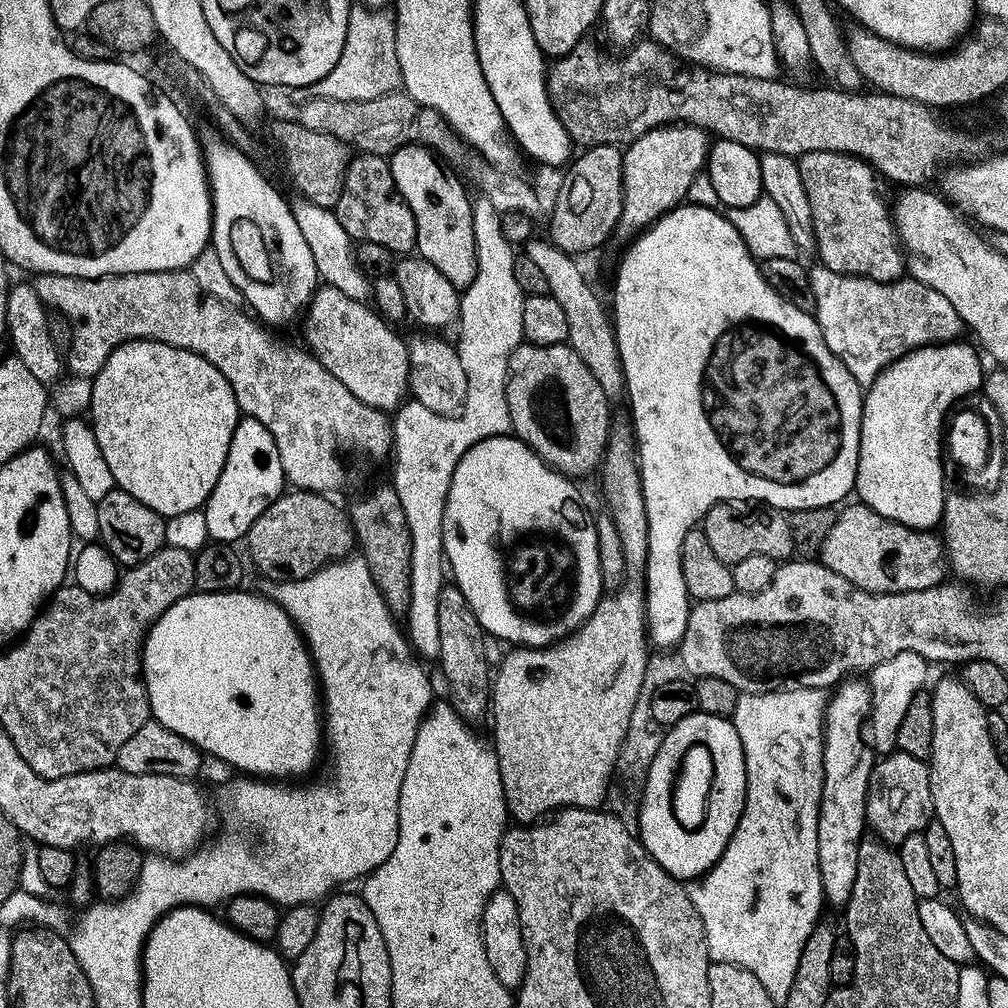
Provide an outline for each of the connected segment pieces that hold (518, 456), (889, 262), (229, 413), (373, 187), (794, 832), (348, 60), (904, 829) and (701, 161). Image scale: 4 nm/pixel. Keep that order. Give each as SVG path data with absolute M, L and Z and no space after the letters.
M512 434L491 436L462 454L446 498L444 559L451 579L466 594L470 610L489 637L497 636L508 646L547 647L572 635L602 599L605 589L599 569L596 521L588 517L574 485Z
M826 150L802 154L798 163L813 214L814 252L820 255L819 263L847 276L865 276L878 282L901 279L906 272L906 257L876 169L859 156Z
M127 340L122 346L118 346L106 358L102 370L92 380L92 402L90 407L90 425L94 438L97 439L98 447L106 458L113 474L115 487L126 490L126 494L134 494L138 502L150 506L162 517L177 516L186 514L195 508L203 509L208 502L208 495L214 490L218 482L218 474L222 474L222 466L226 462L226 454L230 450L230 438L234 438L236 424L242 419L242 413L238 402L234 398L234 390L230 390L230 382L218 374L218 370L206 358L194 354L190 350L182 350L178 346L166 346L166 342L157 340Z
M361 152L349 159L342 194L334 211L338 222L342 222L342 230L353 241L374 242L394 254L408 254L416 247L414 214L402 198L385 157Z
M799 688L789 692L757 692L740 695L730 719L738 730L738 738L742 738L742 754L746 762L744 809L738 826L726 850L722 850L716 865L687 885L688 897L690 902L694 902L694 910L698 910L700 926L706 934L709 961L730 962L734 966L742 966L742 970L750 970L750 974L754 974L754 978L758 978L758 982L766 986L766 994L770 994L770 998L777 1006L786 1002L786 994L790 994L790 986L794 983L794 970L798 970L798 958L802 958L802 946L806 946L806 938L810 938L812 929L821 919L820 907L825 907L826 904L822 882L819 880L818 818L820 795L823 792L824 711L827 708L828 696L823 688Z
M353 6L346 26L346 42L342 46L342 54L334 70L330 70L326 78L311 84L306 92L309 97L315 99L358 102L385 96L400 87L396 22L393 13L388 10Z
M893 750L881 755L872 767L866 790L865 818L867 827L884 843L898 846L934 819L930 794L930 768L925 761Z
M664 124L627 145L623 149L622 214L615 235L635 237L677 207L685 199L695 176L705 171L709 147L709 133L693 124Z

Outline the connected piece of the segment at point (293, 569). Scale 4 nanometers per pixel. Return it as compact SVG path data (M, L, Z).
M288 490L276 497L250 526L246 537L248 556L268 582L301 580L319 568L343 560L354 548L349 513L319 492Z

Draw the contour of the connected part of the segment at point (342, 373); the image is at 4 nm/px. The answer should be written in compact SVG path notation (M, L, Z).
M320 286L313 292L312 301L303 313L303 320L305 340L303 343L310 349L312 355L322 362L322 366L326 366L326 370L330 370L330 374L334 374L334 378L338 378L338 382L342 382L342 386L350 390L350 394L366 402L366 406L374 406L379 412L391 413L405 403L410 392L408 344L392 329L395 327L373 307L363 300L346 298L346 294L342 294L342 290L337 288Z

